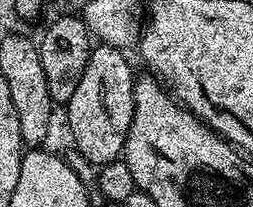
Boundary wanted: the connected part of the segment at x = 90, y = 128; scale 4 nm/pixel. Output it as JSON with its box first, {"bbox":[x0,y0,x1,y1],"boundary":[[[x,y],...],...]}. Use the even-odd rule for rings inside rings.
{"bbox":[67,45,135,168],"boundary":[[[94,45],[89,51],[87,68],[83,68],[83,80],[79,80],[79,88],[75,88],[75,96],[71,96],[67,104],[73,142],[94,168],[118,161],[124,155],[127,132],[135,112],[135,73],[121,54],[124,53],[116,46]]]}

